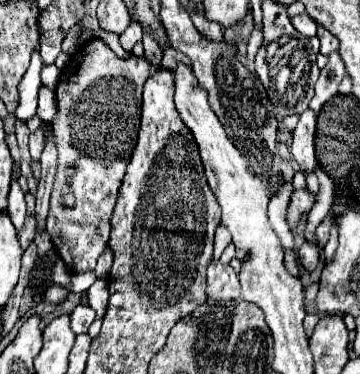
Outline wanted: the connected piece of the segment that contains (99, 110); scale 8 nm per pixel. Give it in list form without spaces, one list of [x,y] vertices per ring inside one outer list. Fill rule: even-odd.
[[[90,39],[84,43],[62,69],[60,81],[56,85],[56,105],[58,117],[52,123],[56,147],[58,147],[58,171],[50,197],[50,213],[46,231],[52,235],[52,243],[64,259],[66,267],[74,273],[94,271],[98,257],[104,253],[110,241],[110,219],[118,199],[118,189],[126,173],[126,165],[136,147],[138,127],[140,127],[140,105],[142,105],[142,85],[152,75],[152,65],[144,57],[118,59],[116,53],[102,41]]]

